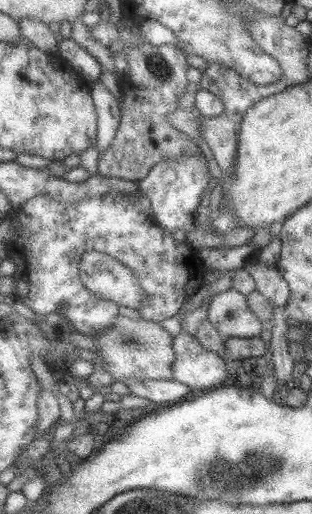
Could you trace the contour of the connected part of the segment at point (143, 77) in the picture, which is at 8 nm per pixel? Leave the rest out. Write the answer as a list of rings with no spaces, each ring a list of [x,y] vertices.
[[[132,20],[124,23],[124,46],[128,67],[121,75],[124,102],[122,102],[122,120],[118,134],[108,150],[98,156],[100,176],[124,178],[125,180],[145,180],[158,164],[168,159],[182,159],[188,155],[200,153],[197,140],[170,124],[170,113],[180,108],[180,100],[186,99],[188,86],[188,60],[186,52],[179,46],[163,44],[156,46],[148,41],[138,41],[134,35]]]

